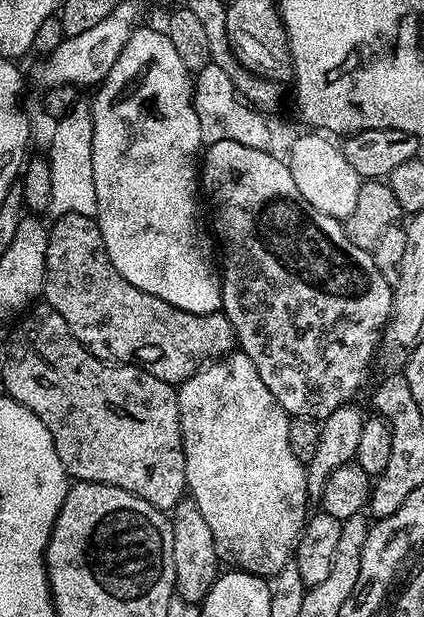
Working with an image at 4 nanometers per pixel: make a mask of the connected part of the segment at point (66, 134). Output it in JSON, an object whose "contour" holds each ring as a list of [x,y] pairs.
{"contour":[[[77,102],[66,117],[55,120],[52,144],[46,158],[50,165],[50,205],[48,211],[59,217],[66,214],[95,216],[94,165],[92,164],[92,108],[87,102]]]}

